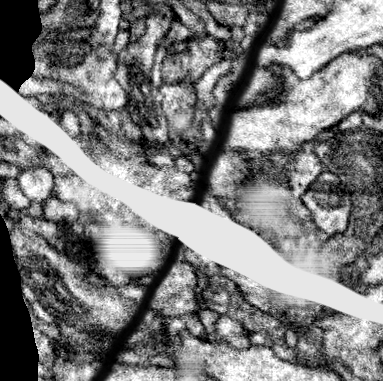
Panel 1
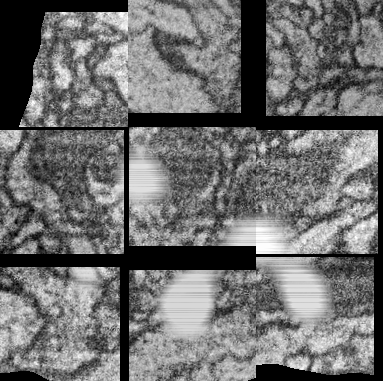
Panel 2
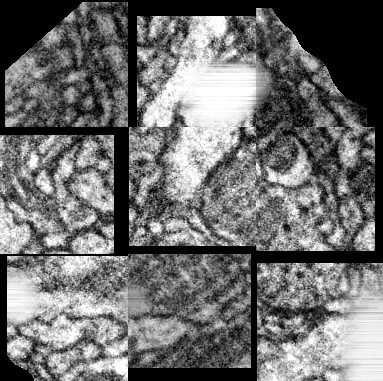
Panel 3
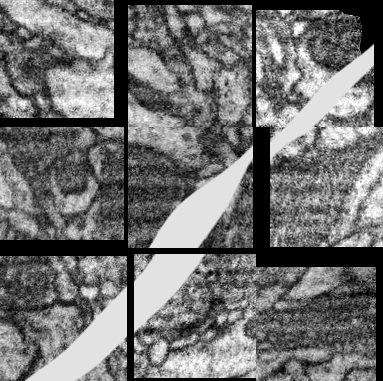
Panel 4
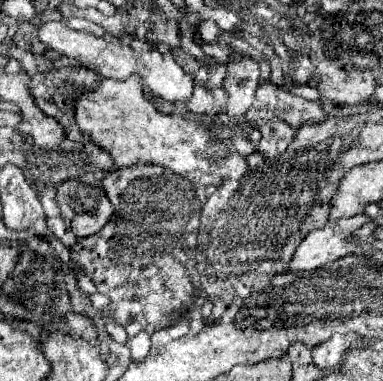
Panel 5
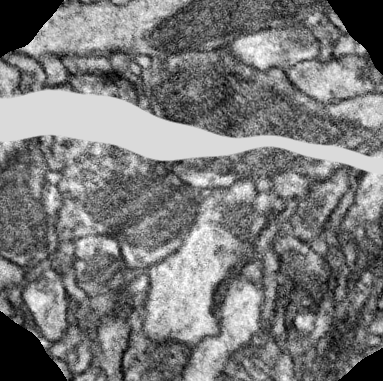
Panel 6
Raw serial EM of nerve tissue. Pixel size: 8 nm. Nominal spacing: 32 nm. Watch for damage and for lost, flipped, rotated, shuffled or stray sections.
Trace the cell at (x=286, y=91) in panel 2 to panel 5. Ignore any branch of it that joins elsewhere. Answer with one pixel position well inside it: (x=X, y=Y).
(x=241, y=80)

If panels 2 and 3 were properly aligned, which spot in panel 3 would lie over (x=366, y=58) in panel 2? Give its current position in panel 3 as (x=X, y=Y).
(x=23, y=236)

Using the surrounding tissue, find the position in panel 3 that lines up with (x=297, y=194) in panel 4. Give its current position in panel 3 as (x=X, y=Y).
(x=137, y=258)

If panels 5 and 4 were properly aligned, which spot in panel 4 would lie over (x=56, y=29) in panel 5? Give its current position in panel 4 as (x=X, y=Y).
(x=29, y=6)

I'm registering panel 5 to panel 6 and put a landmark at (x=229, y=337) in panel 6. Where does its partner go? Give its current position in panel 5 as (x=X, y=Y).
(x=143, y=66)

